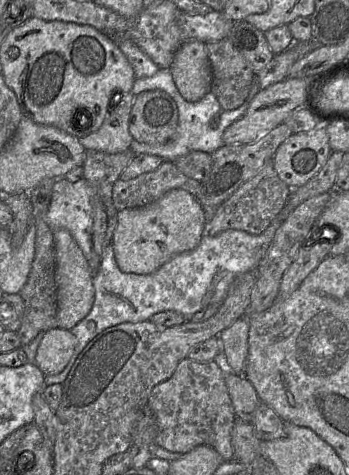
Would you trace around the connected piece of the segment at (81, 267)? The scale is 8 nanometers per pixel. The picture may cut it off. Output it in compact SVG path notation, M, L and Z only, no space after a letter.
M58 229L54 231L53 238L56 262L56 318L60 328L70 330L89 314L93 306L95 291L92 273L89 261L85 258L68 230Z

